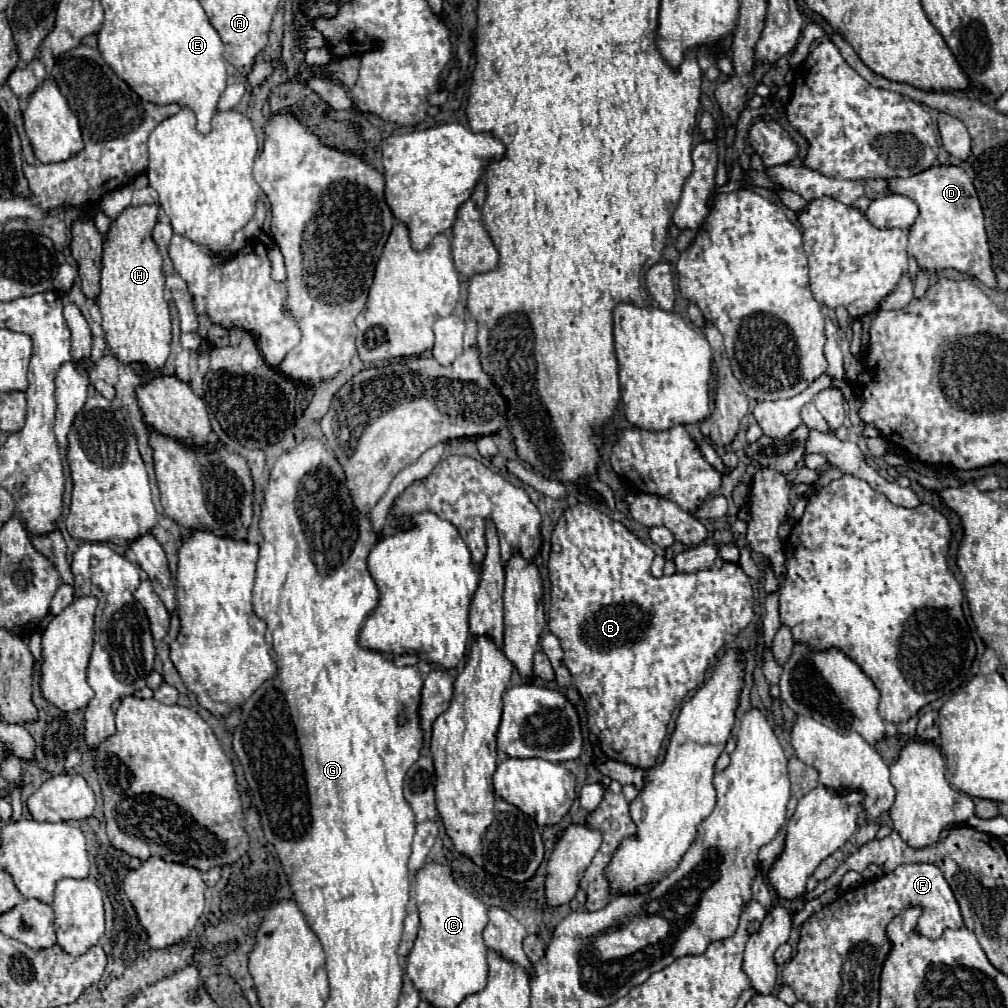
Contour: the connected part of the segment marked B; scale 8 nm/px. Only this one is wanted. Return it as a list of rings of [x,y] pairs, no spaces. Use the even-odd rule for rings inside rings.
[[[575,504],[569,506],[559,522],[555,524],[555,530],[551,534],[551,556],[547,562],[549,568],[549,580],[551,580],[551,608],[549,608],[549,630],[555,634],[561,642],[563,648],[563,666],[571,672],[573,686],[579,690],[581,698],[585,700],[585,710],[587,710],[587,724],[589,730],[599,738],[601,750],[607,754],[609,760],[615,762],[625,762],[637,768],[653,768],[657,764],[661,744],[667,736],[667,724],[673,716],[673,710],[683,702],[683,698],[699,688],[705,680],[705,672],[709,668],[709,662],[715,658],[717,650],[723,648],[727,642],[731,642],[739,630],[743,630],[751,620],[753,620],[753,586],[749,576],[741,570],[739,564],[725,562],[721,568],[711,568],[703,572],[693,572],[693,574],[671,574],[671,576],[661,576],[655,578],[651,574],[651,562],[653,562],[655,552],[651,547],[639,540],[633,532],[629,532],[621,522],[611,520],[609,516],[601,514],[599,510],[587,506],[587,504]]]

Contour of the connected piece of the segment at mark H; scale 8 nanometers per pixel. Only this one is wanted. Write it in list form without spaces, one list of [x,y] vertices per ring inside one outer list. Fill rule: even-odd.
[[[157,204],[127,206],[111,222],[107,242],[103,244],[101,292],[97,296],[103,314],[101,326],[111,352],[123,364],[137,360],[151,370],[163,368],[171,344],[171,316],[169,304],[163,296],[163,258],[151,236],[153,226],[157,224],[157,214]]]

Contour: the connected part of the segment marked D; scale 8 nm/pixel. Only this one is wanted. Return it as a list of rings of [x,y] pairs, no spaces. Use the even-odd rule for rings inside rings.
[[[935,164],[909,178],[891,178],[889,192],[903,194],[919,206],[919,216],[909,230],[909,256],[915,256],[919,268],[929,274],[939,274],[947,268],[977,278],[989,288],[995,288],[991,270],[991,254],[983,226],[983,208],[975,186],[961,166]]]

